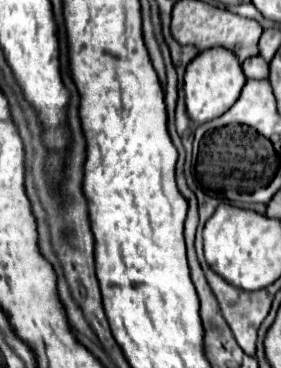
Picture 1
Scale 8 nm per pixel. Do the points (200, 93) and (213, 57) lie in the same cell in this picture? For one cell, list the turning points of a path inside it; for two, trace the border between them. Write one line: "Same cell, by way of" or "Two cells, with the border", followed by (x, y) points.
Same cell, by way of (202, 83)

